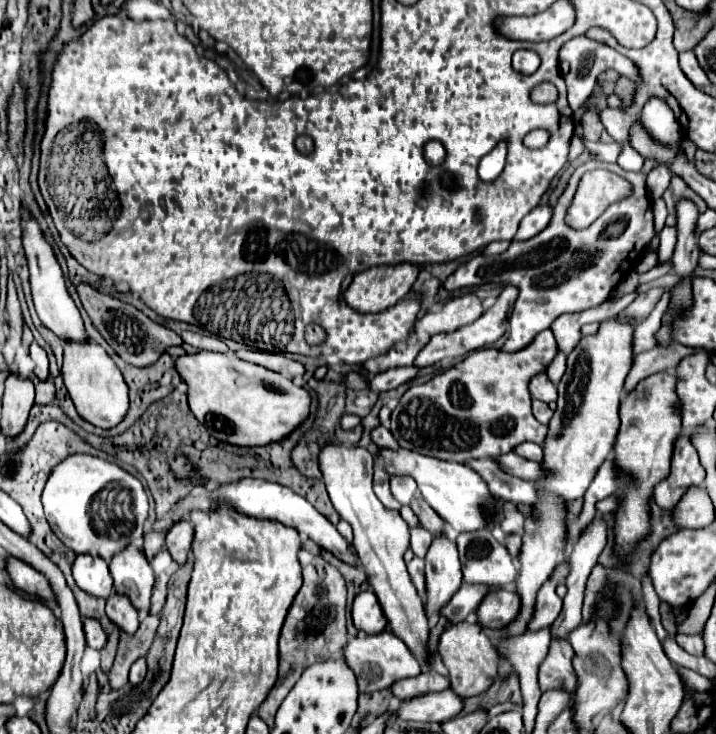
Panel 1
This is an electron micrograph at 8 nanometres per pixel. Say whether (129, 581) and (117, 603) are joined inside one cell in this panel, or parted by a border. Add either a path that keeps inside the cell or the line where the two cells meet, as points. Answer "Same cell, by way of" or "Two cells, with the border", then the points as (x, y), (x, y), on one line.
Two cells, with the border (115, 591), (119, 592), (120, 594), (125, 594), (128, 598), (130, 598), (130, 600), (133, 602), (133, 605), (136, 607), (136, 610), (140, 612)

